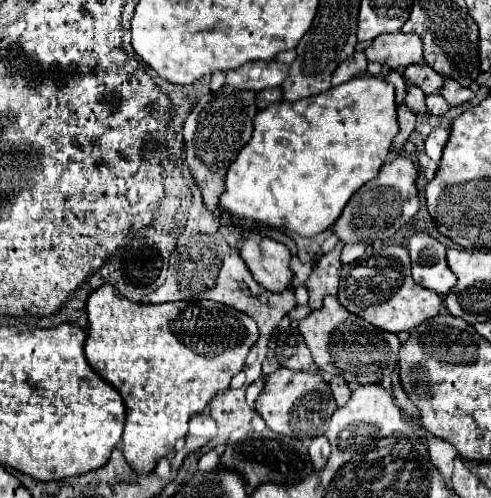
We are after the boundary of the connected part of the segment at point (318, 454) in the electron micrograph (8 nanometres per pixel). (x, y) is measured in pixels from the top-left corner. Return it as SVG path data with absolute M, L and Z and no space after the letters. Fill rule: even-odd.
M315 437L311 447L309 447L309 455L311 455L311 465L315 471L321 471L327 463L329 457L329 441L325 437Z

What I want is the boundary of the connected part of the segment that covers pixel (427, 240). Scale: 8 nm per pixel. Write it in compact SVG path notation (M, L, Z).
M415 233L407 249L413 261L411 271L415 283L435 291L439 297L445 297L447 291L455 285L455 275L445 261L445 245L427 233Z

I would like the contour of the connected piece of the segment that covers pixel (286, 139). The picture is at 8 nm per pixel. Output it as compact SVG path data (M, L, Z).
M371 75L355 77L339 87L331 87L325 93L305 97L295 103L271 103L255 115L251 139L227 169L225 193L219 197L221 209L233 219L265 223L301 237L323 233L341 215L351 195L369 179L377 177L397 135L395 111L395 91L391 83Z

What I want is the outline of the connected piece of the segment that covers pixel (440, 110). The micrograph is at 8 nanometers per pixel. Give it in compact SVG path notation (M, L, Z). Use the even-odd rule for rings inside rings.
M437 93L427 95L425 103L427 103L427 111L429 111L429 115L437 115L437 117L445 115L445 113L451 109L451 105L449 105L441 95L437 95Z

